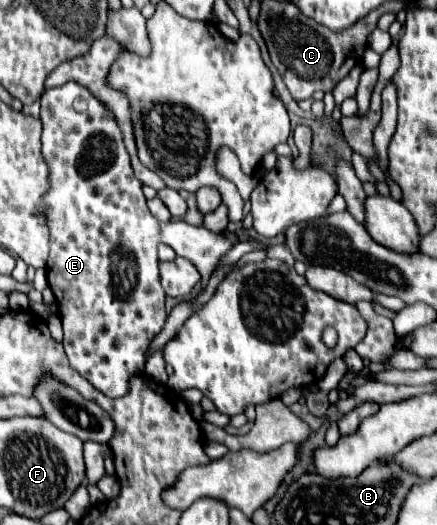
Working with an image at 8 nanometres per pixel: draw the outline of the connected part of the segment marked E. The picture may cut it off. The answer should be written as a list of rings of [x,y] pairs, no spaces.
[[[64,84],[60,88],[52,88],[48,92],[42,94],[42,108],[40,108],[40,120],[44,126],[42,132],[42,152],[44,158],[48,160],[50,166],[50,190],[44,196],[44,202],[48,204],[48,228],[50,228],[50,258],[48,258],[48,266],[46,266],[46,278],[48,284],[56,296],[56,304],[58,304],[58,316],[62,320],[62,328],[64,328],[64,350],[66,356],[72,364],[72,368],[86,378],[96,390],[100,390],[102,394],[106,394],[108,398],[122,398],[128,394],[128,386],[130,386],[130,378],[144,374],[144,364],[146,364],[146,354],[150,350],[152,340],[162,332],[164,324],[166,324],[166,308],[164,308],[164,290],[160,288],[160,278],[158,278],[158,244],[160,244],[160,224],[158,220],[148,212],[146,206],[146,198],[142,194],[142,184],[134,178],[132,168],[130,168],[130,158],[128,152],[124,148],[122,142],[122,134],[116,126],[116,120],[112,120],[112,116],[108,116],[108,112],[104,112],[104,108],[100,108],[100,100],[96,100],[86,88],[80,88],[78,84]]]

